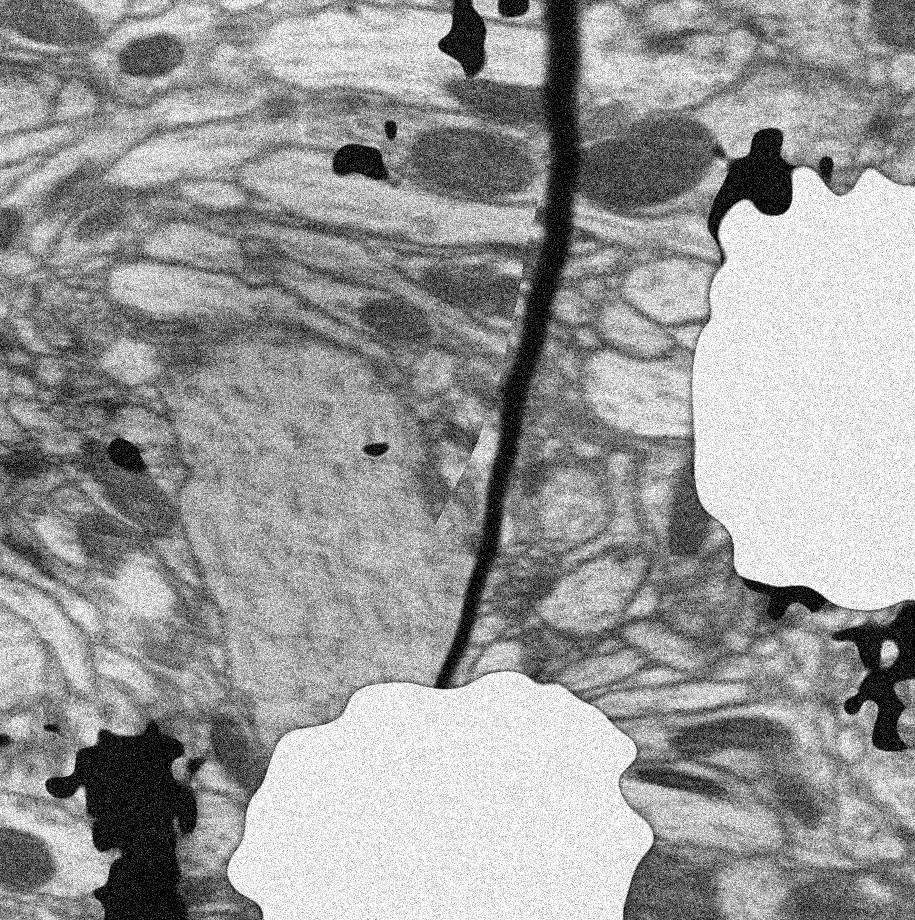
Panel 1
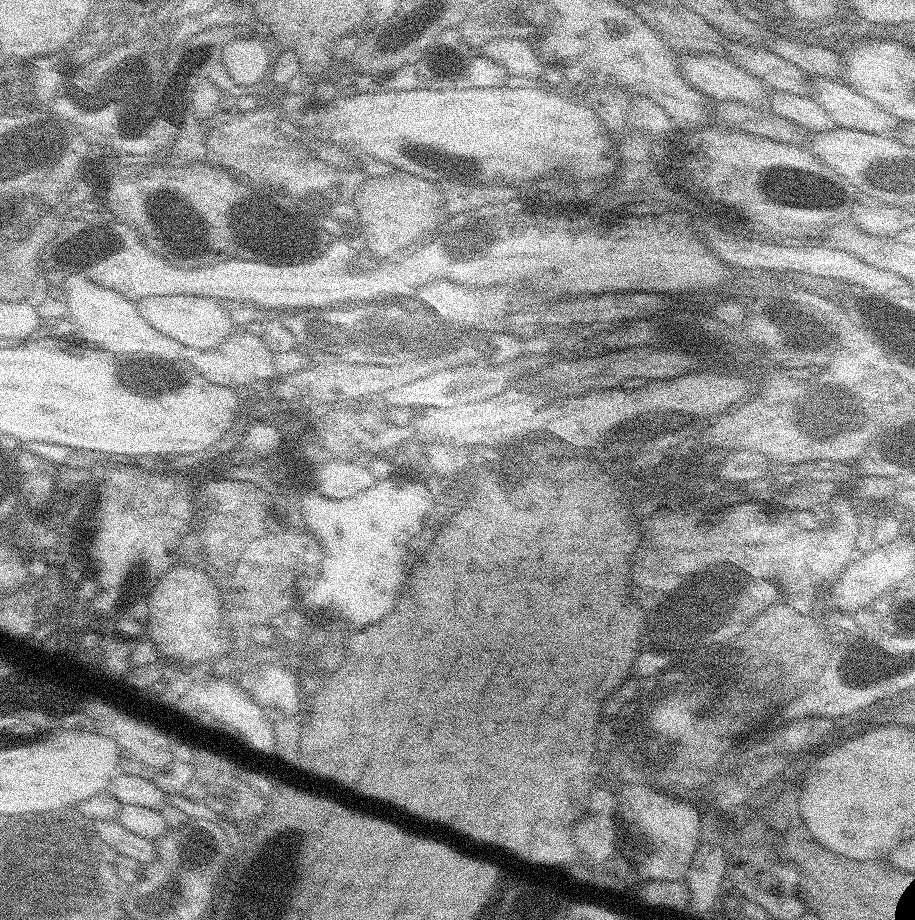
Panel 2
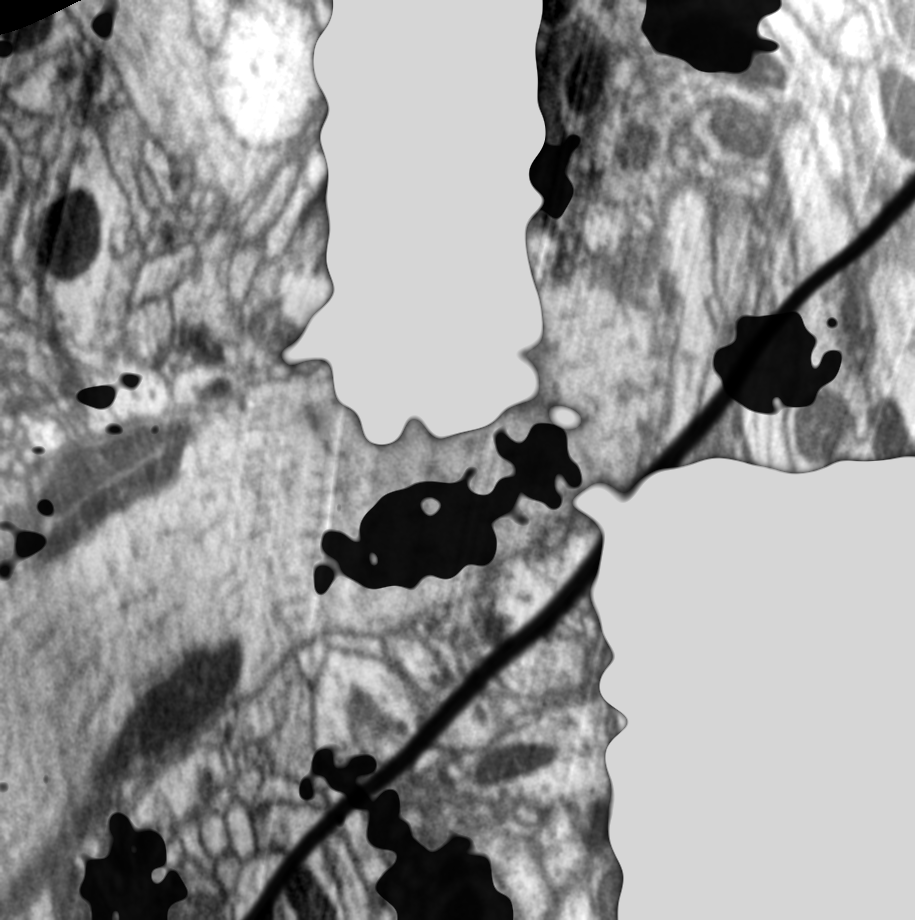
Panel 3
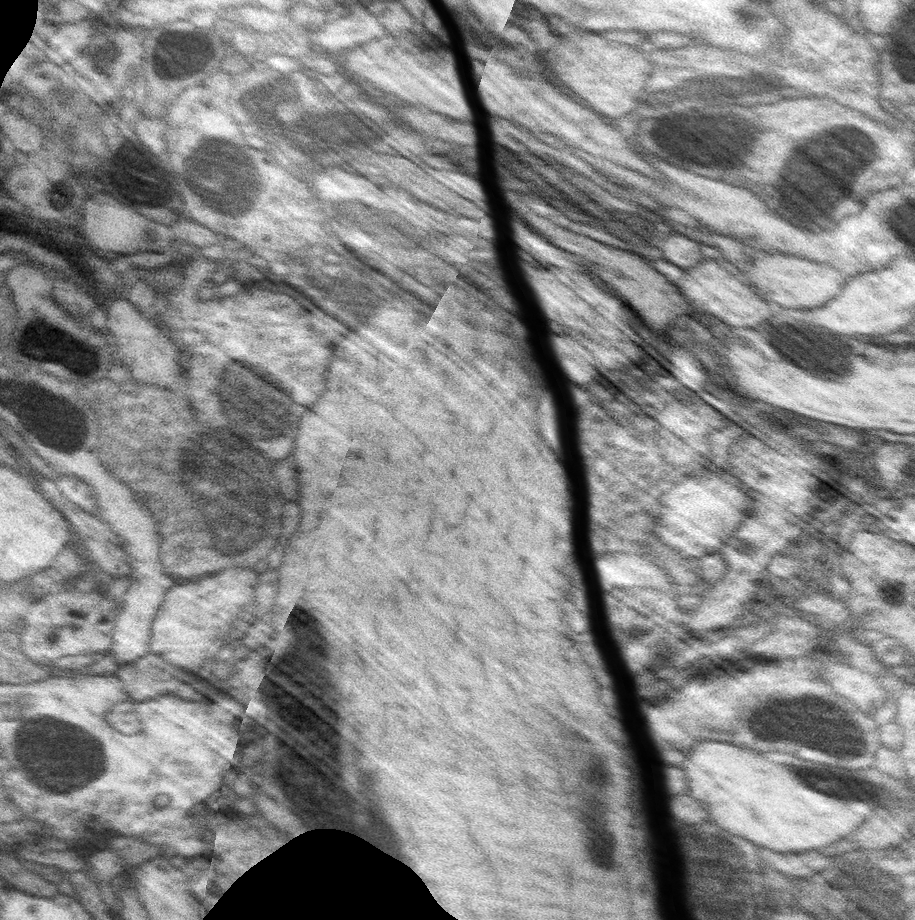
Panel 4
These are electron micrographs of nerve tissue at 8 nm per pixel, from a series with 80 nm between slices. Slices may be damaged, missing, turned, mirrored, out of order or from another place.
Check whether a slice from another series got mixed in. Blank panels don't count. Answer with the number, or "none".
none

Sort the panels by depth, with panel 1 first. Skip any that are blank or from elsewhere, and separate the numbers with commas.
1, 3, 2, 4

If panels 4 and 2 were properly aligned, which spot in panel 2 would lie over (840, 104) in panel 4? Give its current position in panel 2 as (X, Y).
(184, 170)

